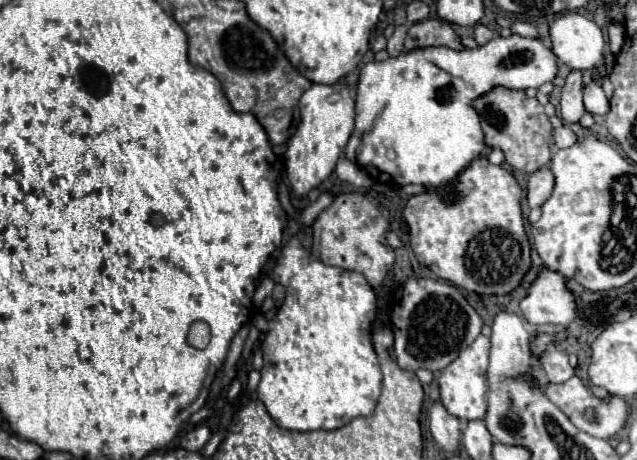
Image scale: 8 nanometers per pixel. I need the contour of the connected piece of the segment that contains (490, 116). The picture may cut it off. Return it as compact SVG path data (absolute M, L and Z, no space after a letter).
M493 87L485 95L477 97L471 105L481 119L485 143L493 149L501 149L505 153L505 161L513 169L535 173L537 169L541 169L543 165L551 161L549 145L553 139L553 127L551 127L549 117L543 111L543 105L539 105L537 99L527 97L525 91Z

